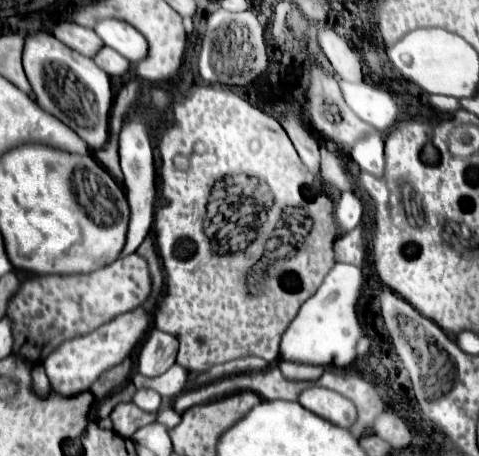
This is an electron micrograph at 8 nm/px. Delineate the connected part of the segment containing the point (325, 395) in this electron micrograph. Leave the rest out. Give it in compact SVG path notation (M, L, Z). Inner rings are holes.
M311 387L305 389L299 397L299 403L303 407L307 407L309 411L317 413L319 417L349 429L351 423L355 423L357 419L357 411L355 405L351 405L343 395L331 391L331 389L323 389L323 387Z

